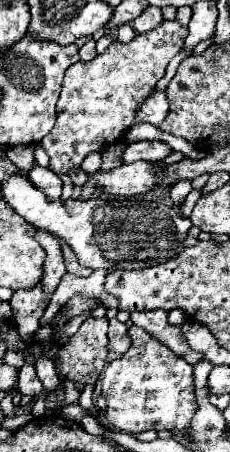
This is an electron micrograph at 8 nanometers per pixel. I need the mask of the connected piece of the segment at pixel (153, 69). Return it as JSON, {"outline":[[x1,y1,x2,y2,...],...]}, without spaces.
{"outline":[[161,21,157,25,157,29,135,35,135,39,131,43,119,43,113,41,111,47,103,53,97,55,93,61,77,61,73,63,73,67,69,67,65,71,65,81,63,81,63,89,57,101,57,121,53,131,49,131,49,135,45,135,45,139,41,141,43,149,49,155,49,169,55,171,57,175,69,175,71,169,81,167,83,159,93,153,93,151,103,151,105,147,121,141,129,129,129,125,133,123,135,117,135,107,141,101,141,97,147,97,149,91,155,87,155,83,163,77,169,61,181,51,185,35,189,31,179,25,177,21]]}

